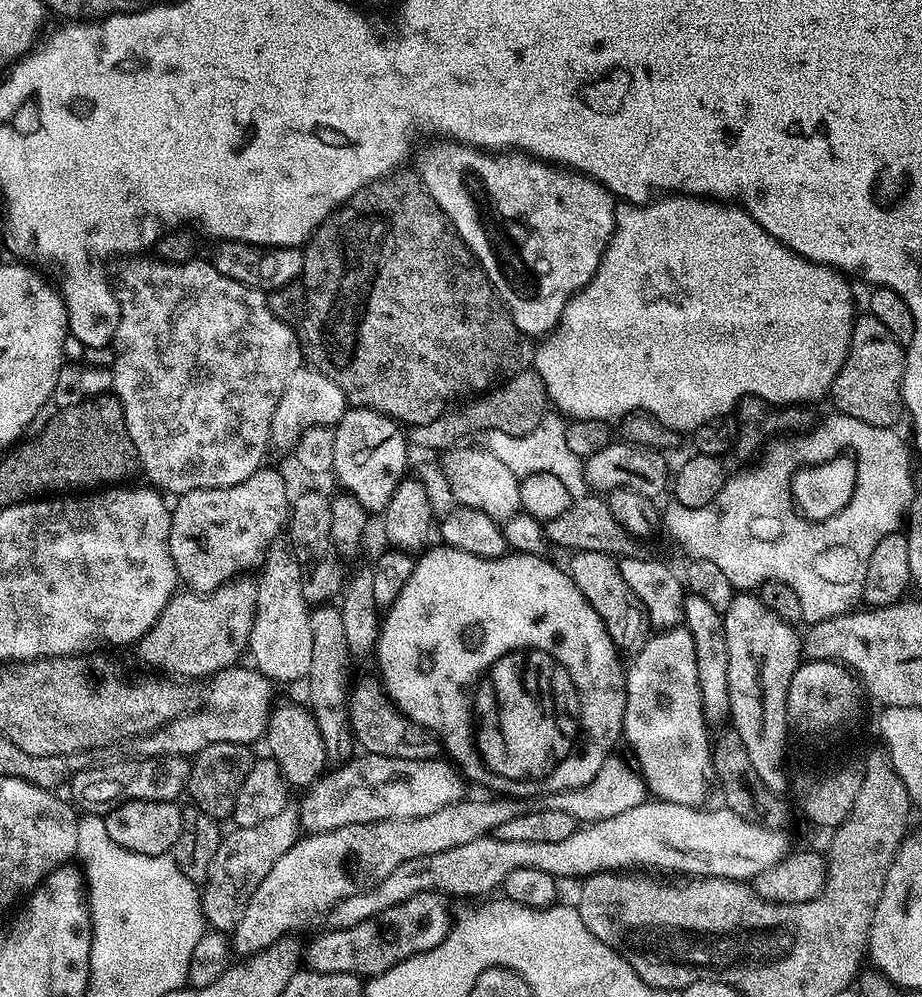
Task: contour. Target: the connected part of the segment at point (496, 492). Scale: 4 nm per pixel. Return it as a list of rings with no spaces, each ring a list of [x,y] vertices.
[[[457,446],[443,453],[442,469],[457,505],[482,510],[490,519],[503,522],[521,511],[520,480],[487,447]]]

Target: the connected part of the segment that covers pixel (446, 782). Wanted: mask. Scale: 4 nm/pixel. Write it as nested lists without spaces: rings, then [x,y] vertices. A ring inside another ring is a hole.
[[[360,754],[339,765],[331,774],[325,774],[307,789],[304,801],[299,801],[301,826],[305,833],[329,832],[351,824],[369,824],[379,820],[405,820],[406,818],[424,818],[442,810],[451,804],[465,799],[465,777],[459,768],[447,759],[439,758],[430,761],[411,761],[407,758],[380,757]]]

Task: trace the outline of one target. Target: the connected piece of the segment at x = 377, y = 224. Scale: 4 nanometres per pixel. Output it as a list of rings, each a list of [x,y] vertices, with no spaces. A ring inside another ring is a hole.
[[[393,171],[355,192],[345,204],[341,204],[317,226],[312,237],[303,245],[304,315],[298,320],[298,339],[301,357],[311,367],[326,374],[326,378],[330,378],[330,382],[334,382],[342,390],[344,401],[349,407],[374,409],[401,425],[411,426],[434,422],[434,418],[449,411],[450,406],[457,402],[465,398],[475,398],[497,387],[501,382],[514,378],[519,372],[529,371],[534,360],[534,344],[525,332],[518,330],[508,309],[492,288],[484,268],[472,255],[442,206],[438,206],[438,202],[434,202],[431,194],[425,190],[419,175],[412,173],[411,176],[404,171]]]

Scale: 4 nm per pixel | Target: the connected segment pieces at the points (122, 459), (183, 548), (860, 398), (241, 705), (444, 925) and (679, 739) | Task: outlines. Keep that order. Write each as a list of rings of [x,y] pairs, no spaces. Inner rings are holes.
[[[114,394],[80,398],[77,404],[62,409],[60,416],[54,417],[33,440],[27,440],[17,443],[6,456],[8,472],[13,482],[20,484],[6,498],[8,504],[24,504],[28,500],[48,498],[53,494],[84,494],[105,486],[120,486],[133,479],[128,472],[128,460],[140,460],[138,450],[132,452],[134,442],[126,430],[124,407]]]
[[[262,466],[246,482],[238,486],[225,488],[207,488],[183,493],[180,500],[171,509],[172,525],[170,526],[170,554],[176,567],[177,577],[184,580],[189,589],[195,593],[207,594],[223,587],[225,584],[243,577],[248,571],[259,569],[264,562],[268,548],[277,543],[276,536],[285,531],[290,515],[290,495],[288,484],[280,472],[269,466]]]
[[[871,314],[857,315],[852,322],[852,341],[848,347],[848,357],[842,370],[832,383],[830,400],[836,403],[835,411],[841,416],[858,418],[879,428],[896,428],[900,415],[905,415],[904,396],[900,388],[904,384],[904,365],[906,363],[905,345],[899,344]]]
[[[233,666],[211,673],[208,684],[208,705],[197,707],[182,716],[127,741],[127,755],[141,756],[187,756],[192,758],[211,743],[226,742],[254,745],[256,739],[263,737],[268,730],[268,714],[274,706],[272,700],[273,681],[256,671],[255,667]]]
[[[423,892],[390,906],[390,910],[382,910],[382,914],[374,918],[358,922],[358,926],[324,930],[321,936],[306,944],[307,967],[322,974],[350,974],[361,978],[380,976],[414,954],[434,950],[434,946],[447,938],[454,923],[448,904],[439,892]]]
[[[683,626],[665,628],[649,635],[646,646],[631,660],[624,678],[626,710],[622,736],[636,755],[635,767],[655,799],[699,805],[708,788],[708,776],[710,780],[710,730],[702,714],[694,638]]]

